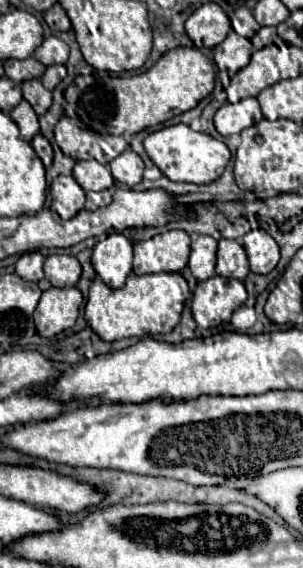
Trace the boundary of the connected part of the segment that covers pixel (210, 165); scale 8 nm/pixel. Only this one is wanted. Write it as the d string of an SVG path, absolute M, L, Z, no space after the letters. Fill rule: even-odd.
M175 124L175 126L155 130L145 138L143 144L145 144L147 156L163 172L163 176L175 182L209 184L223 174L231 158L229 148L221 140L215 140L213 136L203 134L203 132L195 132L187 124Z

